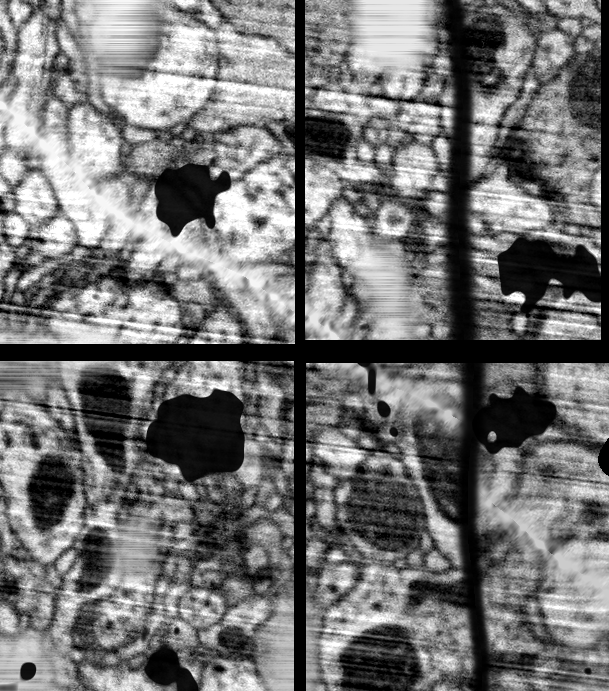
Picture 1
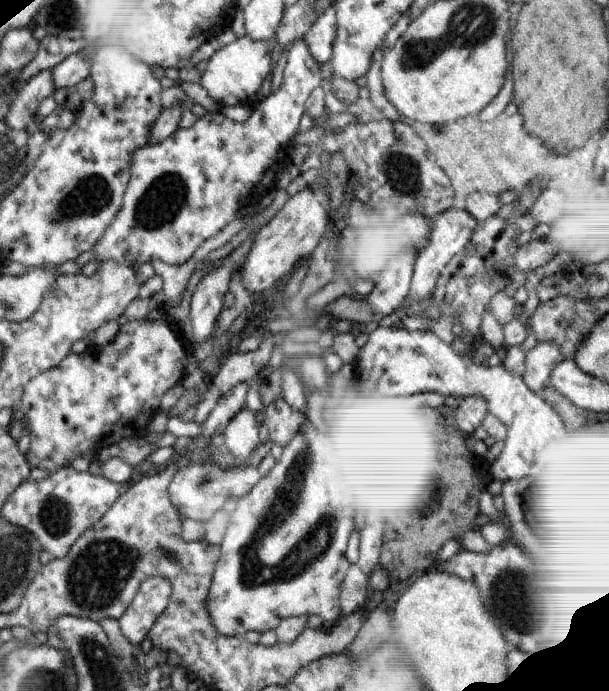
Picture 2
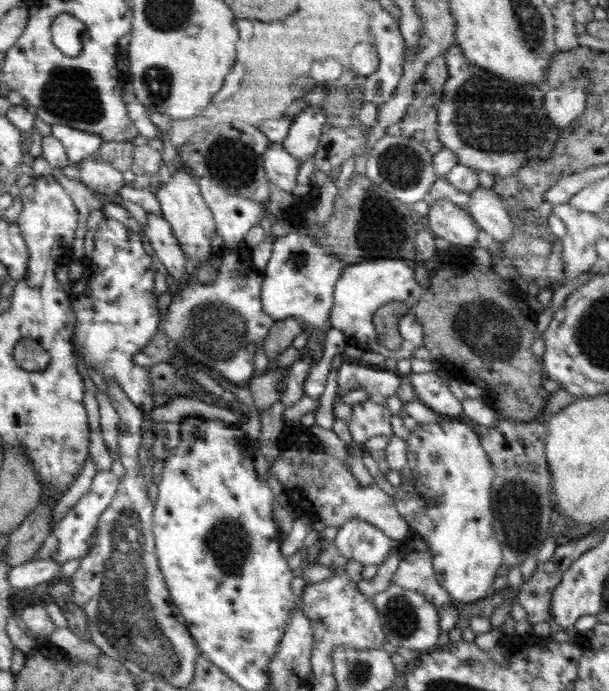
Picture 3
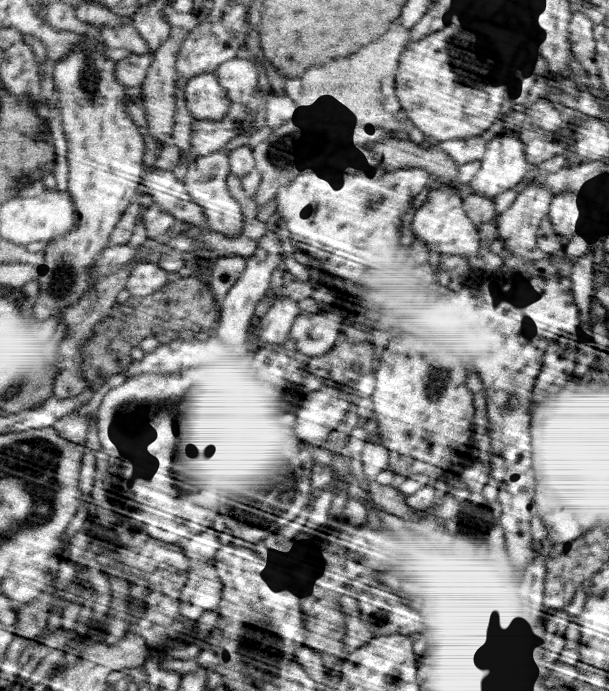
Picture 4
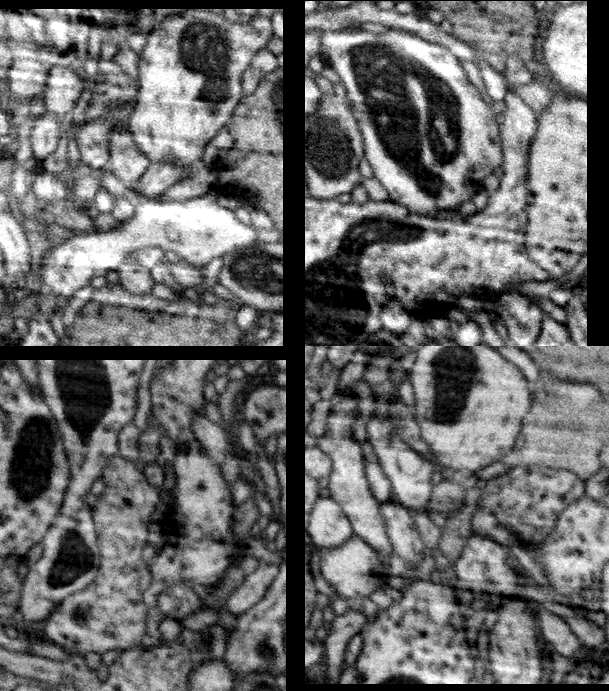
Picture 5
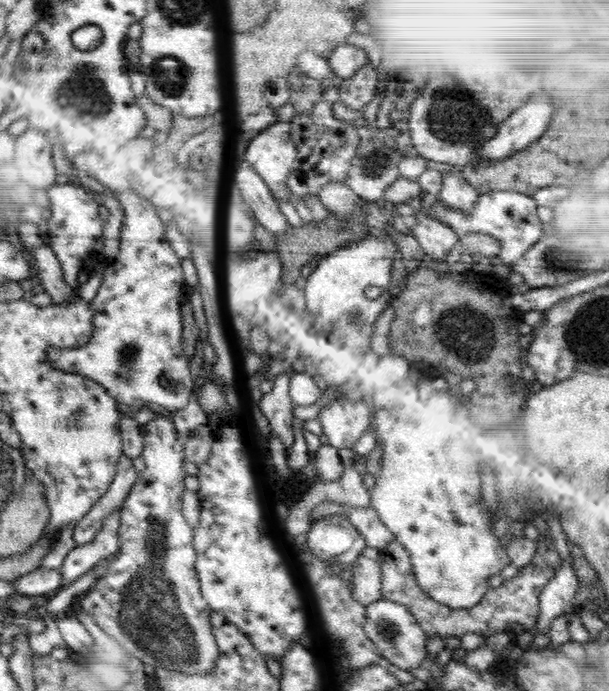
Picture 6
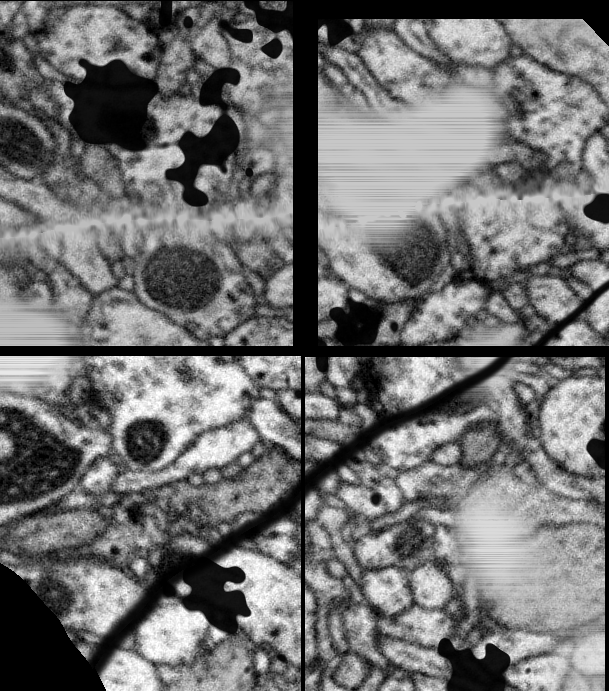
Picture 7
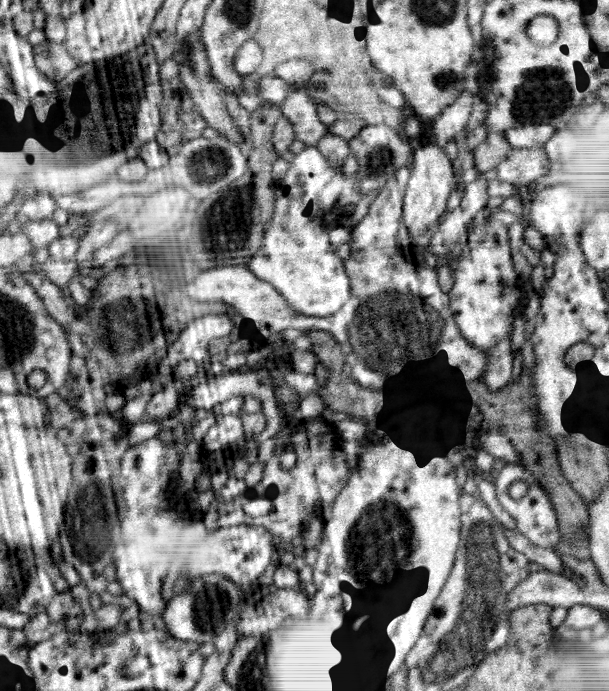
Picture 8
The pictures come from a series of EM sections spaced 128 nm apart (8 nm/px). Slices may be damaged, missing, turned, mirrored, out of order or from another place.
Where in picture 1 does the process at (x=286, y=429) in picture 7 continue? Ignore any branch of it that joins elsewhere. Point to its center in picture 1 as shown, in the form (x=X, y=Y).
(x=350, y=237)

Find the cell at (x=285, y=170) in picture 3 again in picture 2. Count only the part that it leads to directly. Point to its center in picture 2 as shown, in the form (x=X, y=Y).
(x=392, y=286)

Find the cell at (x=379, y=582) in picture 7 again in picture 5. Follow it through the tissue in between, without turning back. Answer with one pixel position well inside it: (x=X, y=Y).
(x=64, y=88)

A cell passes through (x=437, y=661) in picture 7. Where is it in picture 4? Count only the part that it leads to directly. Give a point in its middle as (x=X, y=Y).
(x=158, y=89)

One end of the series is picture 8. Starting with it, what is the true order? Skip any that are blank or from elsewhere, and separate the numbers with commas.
8, 3, 6, 2, 5, 1, 4, 7

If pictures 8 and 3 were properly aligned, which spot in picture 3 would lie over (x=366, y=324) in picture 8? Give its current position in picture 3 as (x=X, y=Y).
(x=242, y=324)

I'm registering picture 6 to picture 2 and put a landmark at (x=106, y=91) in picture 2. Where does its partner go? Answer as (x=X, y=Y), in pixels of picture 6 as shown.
(x=5, y=346)

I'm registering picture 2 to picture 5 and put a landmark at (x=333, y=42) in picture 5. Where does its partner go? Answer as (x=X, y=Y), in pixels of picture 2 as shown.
(x=303, y=411)

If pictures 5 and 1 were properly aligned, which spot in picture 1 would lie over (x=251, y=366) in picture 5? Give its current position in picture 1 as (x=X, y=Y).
(x=287, y=372)

